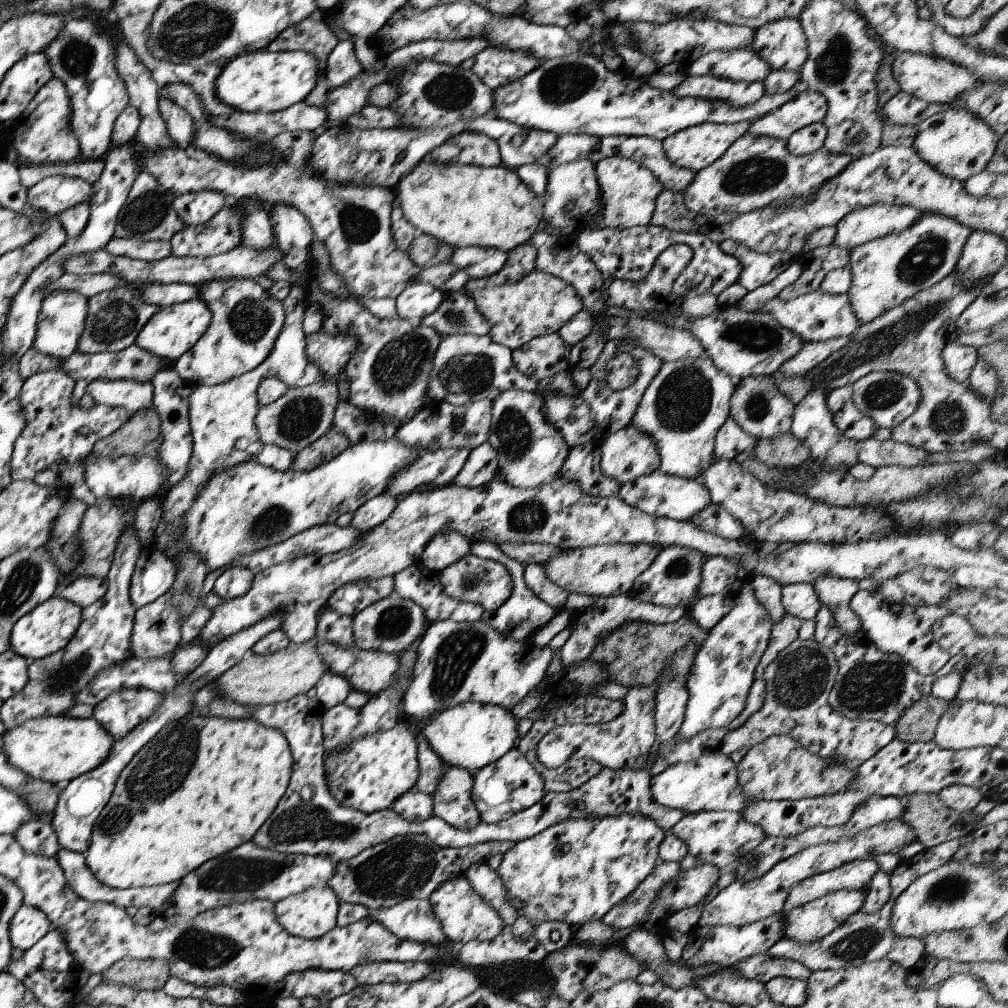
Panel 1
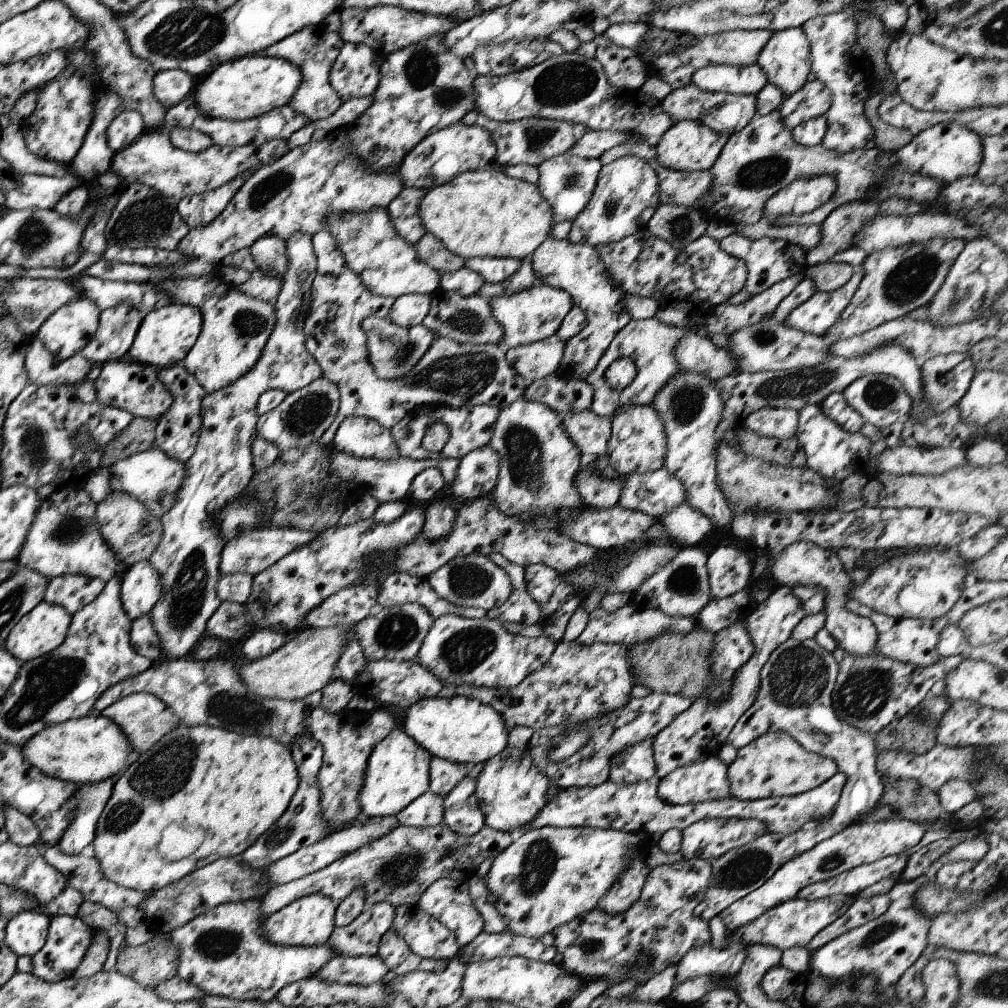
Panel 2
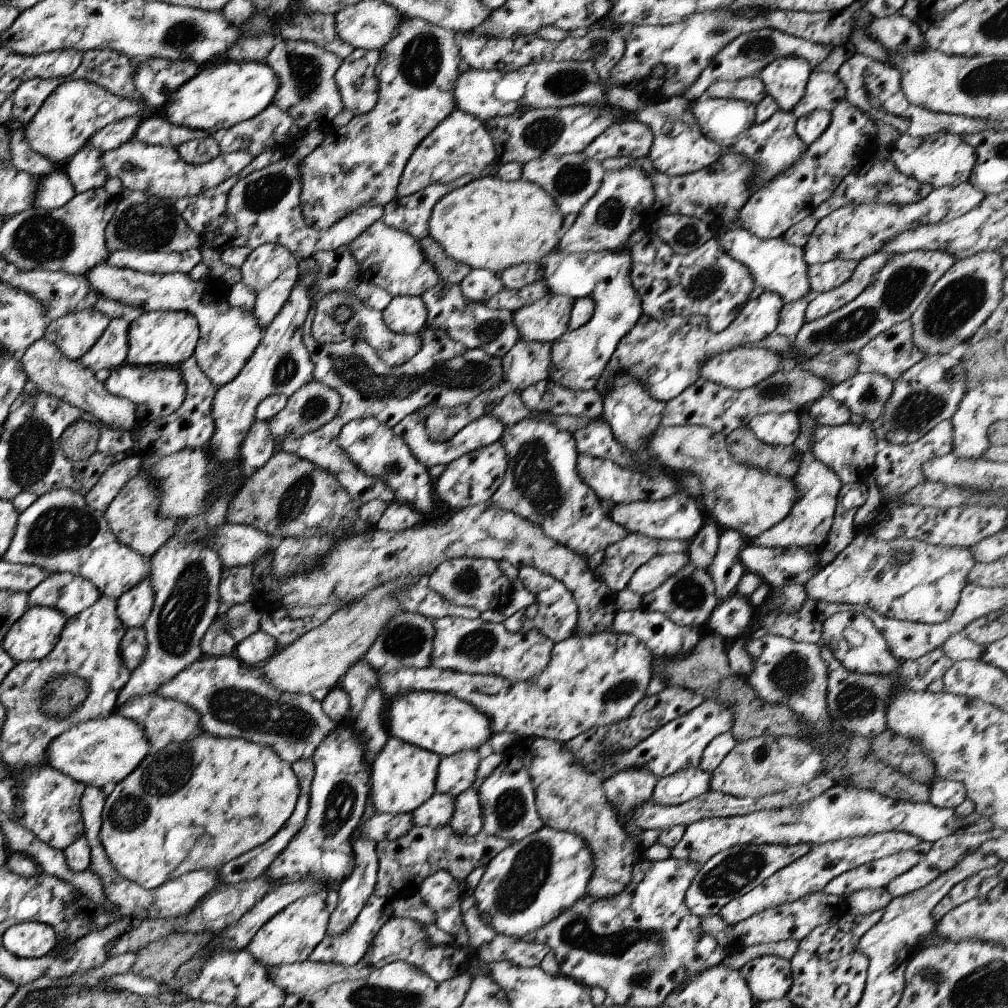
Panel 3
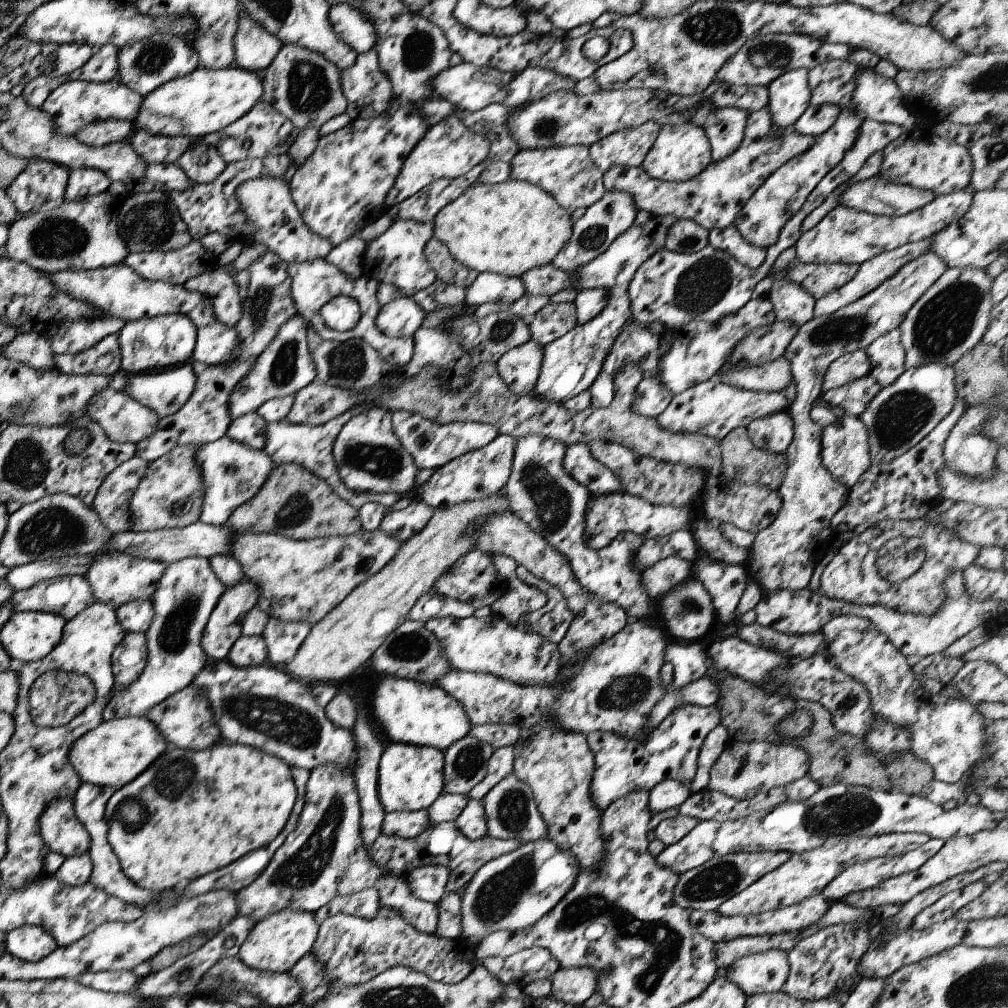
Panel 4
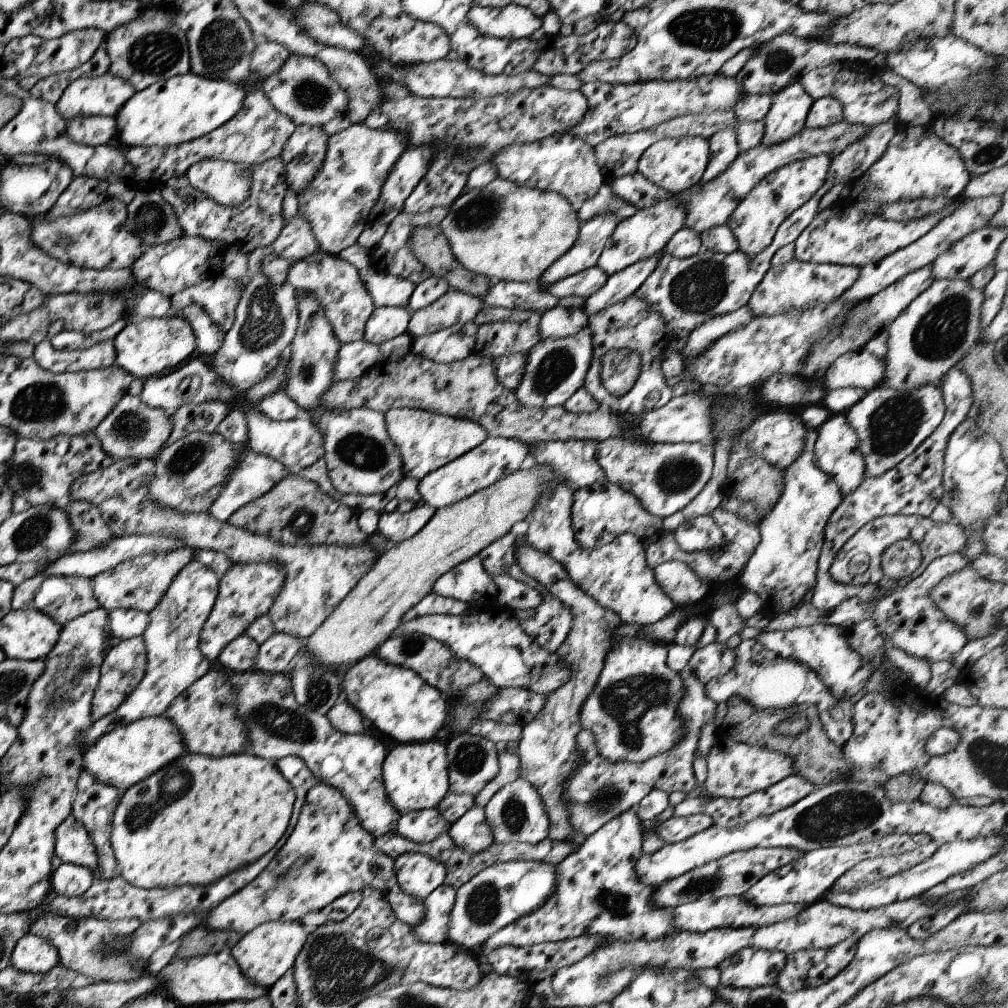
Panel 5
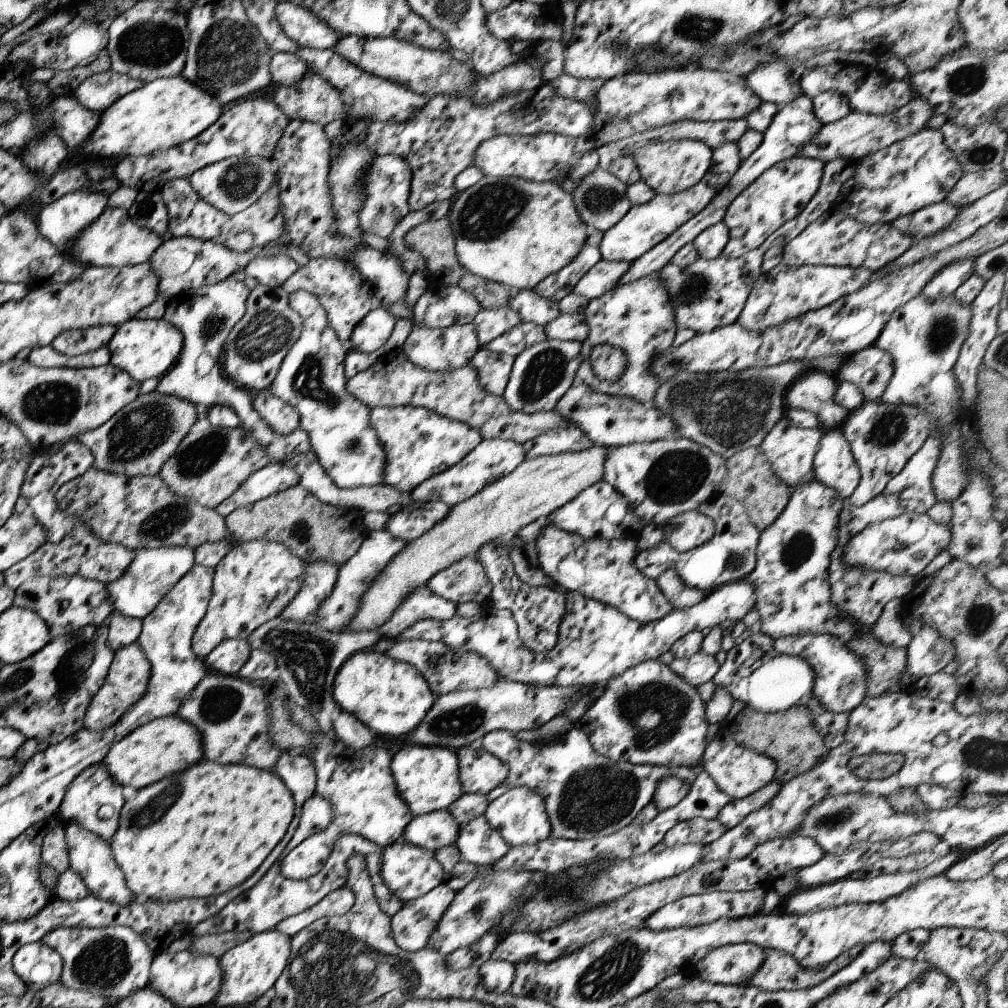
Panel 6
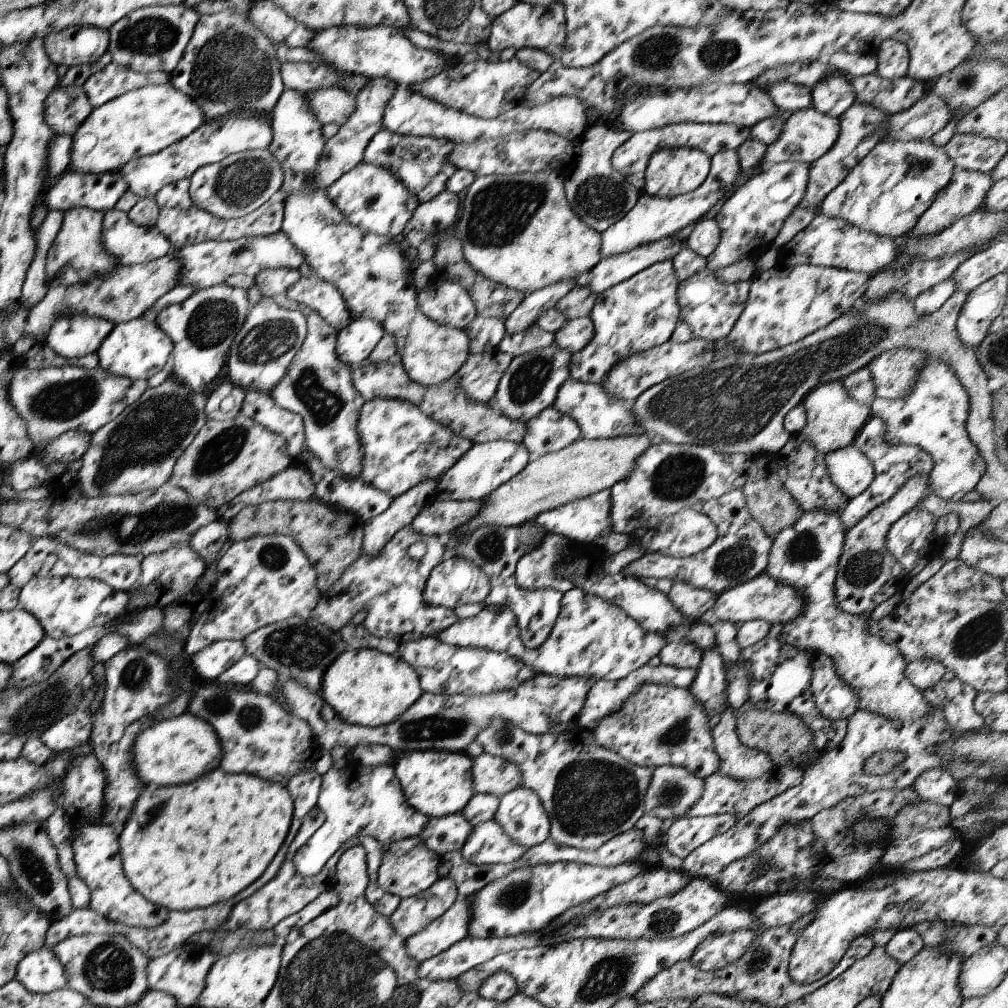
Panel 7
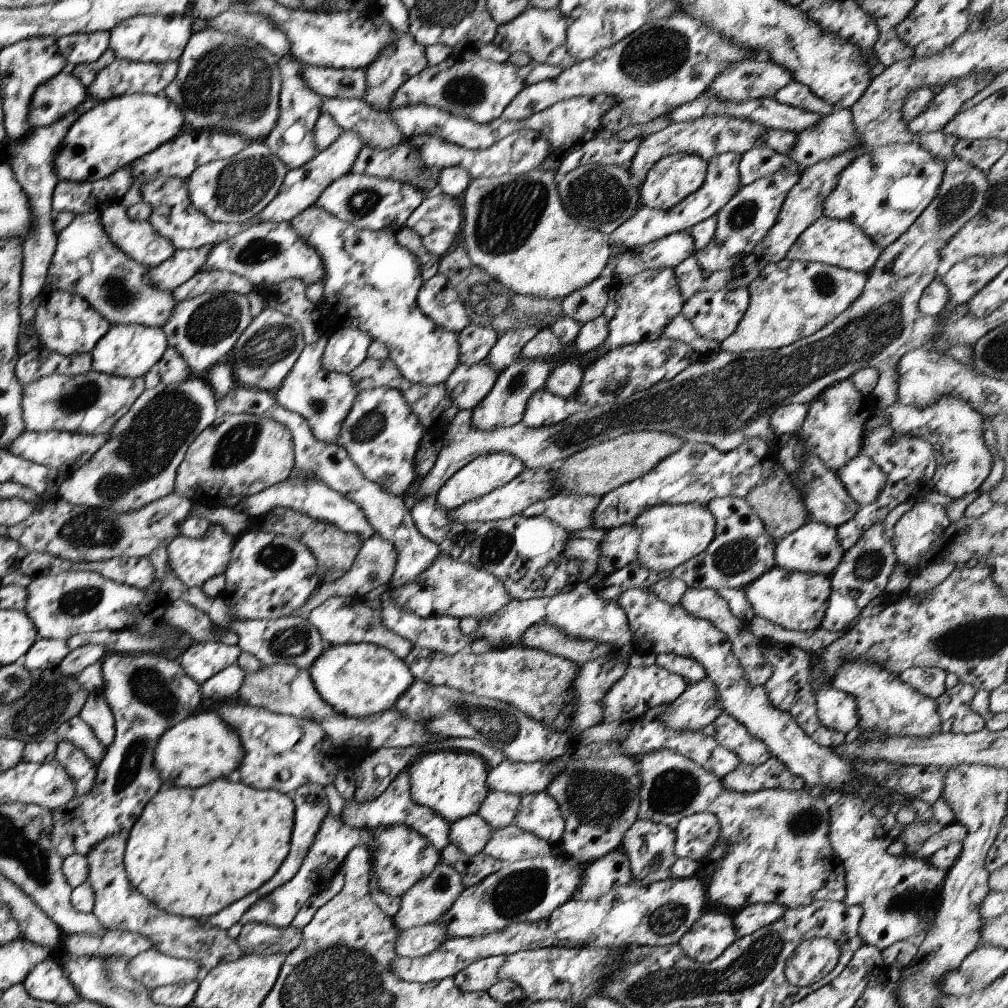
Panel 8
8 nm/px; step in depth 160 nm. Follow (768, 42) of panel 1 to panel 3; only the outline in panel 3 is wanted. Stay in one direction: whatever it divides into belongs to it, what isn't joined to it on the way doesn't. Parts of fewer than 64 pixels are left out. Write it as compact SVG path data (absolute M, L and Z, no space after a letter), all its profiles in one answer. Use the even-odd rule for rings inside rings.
M783 56L771 60L758 78L764 85L766 95L775 100L778 110L789 113L799 102L812 69L809 62L797 56Z

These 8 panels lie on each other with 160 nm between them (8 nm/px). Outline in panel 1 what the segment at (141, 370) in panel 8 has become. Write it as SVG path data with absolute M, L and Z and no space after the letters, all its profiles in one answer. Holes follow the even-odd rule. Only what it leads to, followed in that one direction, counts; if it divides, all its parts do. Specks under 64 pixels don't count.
M197 298L158 308L137 333L134 345L161 359L167 365L172 365L199 340L210 318L209 309L202 300Z

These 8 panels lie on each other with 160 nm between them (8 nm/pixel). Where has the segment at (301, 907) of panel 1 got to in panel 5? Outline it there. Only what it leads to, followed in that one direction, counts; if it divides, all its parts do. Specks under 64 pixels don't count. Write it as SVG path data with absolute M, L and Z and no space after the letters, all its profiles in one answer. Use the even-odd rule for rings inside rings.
M297 921L264 922L246 932L231 948L230 955L243 977L254 985L268 989L287 969L303 946L306 934Z

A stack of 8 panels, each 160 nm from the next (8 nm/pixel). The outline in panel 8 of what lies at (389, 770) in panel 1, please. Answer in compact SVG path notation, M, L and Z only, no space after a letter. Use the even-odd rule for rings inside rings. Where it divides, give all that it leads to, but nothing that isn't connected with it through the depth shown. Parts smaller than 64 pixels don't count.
M440 750L419 754L408 766L411 800L434 810L448 823L475 814L488 793L486 787L487 766L484 760L473 753Z

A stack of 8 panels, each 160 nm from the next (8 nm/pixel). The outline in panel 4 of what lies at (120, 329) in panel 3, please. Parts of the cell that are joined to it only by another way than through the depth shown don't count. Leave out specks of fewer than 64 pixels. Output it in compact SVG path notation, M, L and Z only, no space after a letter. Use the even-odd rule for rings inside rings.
M117 333L77 354L52 354L54 368L66 375L113 375L121 371Z

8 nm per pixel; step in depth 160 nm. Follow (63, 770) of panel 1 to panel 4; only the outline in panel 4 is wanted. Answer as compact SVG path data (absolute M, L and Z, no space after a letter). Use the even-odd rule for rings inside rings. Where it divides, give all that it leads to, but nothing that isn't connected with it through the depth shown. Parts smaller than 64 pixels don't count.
M145 716L102 721L78 738L68 751L68 761L81 783L117 790L141 774L167 748L157 727Z

